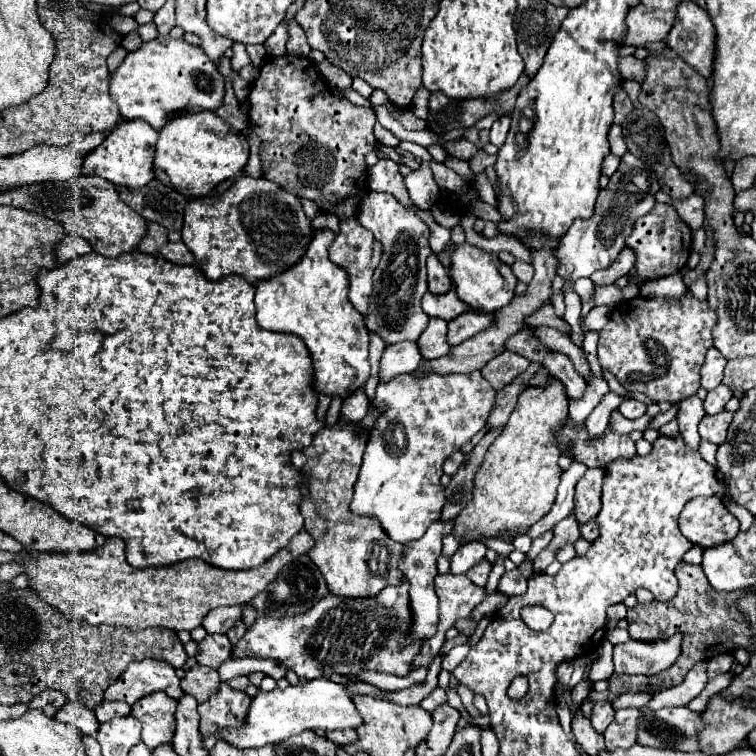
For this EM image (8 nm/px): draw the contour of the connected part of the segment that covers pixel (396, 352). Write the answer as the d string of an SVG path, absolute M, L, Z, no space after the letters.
M398 342L384 350L380 360L380 380L390 380L394 374L414 372L422 364L418 342Z

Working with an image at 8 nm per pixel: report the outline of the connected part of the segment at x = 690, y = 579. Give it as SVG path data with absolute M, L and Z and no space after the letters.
M686 562L678 566L676 576L680 586L672 600L668 602L652 600L646 604L636 604L634 608L628 610L626 620L628 620L630 636L636 640L658 640L682 632L684 642L682 642L682 654L678 662L672 666L672 670L666 670L666 674L658 674L658 678L622 678L618 674L612 674L610 678L612 694L622 694L626 690L650 690L656 686L672 688L684 680L688 670L698 660L708 660L718 654L734 652L736 646L752 650L752 630L734 606L734 600L738 598L738 594L744 594L744 590L738 590L734 594L718 594L716 590L710 590L710 582L706 582L706 574L702 574L702 566L692 566Z

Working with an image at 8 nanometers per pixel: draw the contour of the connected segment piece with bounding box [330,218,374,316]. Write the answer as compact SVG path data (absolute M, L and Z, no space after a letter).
M348 218L340 220L340 232L330 246L330 258L350 274L348 298L364 316L368 314L368 298L372 292L372 242L374 236L370 230L356 218Z

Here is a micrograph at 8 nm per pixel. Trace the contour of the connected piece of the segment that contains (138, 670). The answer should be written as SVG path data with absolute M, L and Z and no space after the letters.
M146 658L140 662L132 662L118 678L118 682L106 688L104 700L122 700L134 704L158 690L166 692L172 698L180 698L184 694L180 688L180 678L168 662Z

